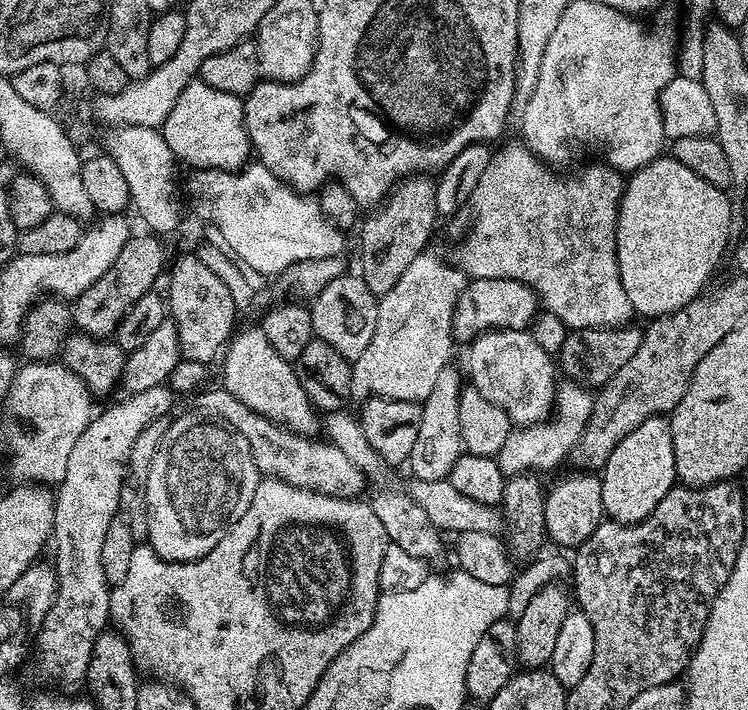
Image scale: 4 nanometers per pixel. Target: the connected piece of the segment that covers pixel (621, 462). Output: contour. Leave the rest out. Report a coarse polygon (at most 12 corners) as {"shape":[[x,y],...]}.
{"shape":[[646,418],[606,458],[605,517],[637,524],[677,483],[672,425]]}

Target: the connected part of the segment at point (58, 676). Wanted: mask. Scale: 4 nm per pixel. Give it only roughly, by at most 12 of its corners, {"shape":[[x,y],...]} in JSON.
{"shape":[[167,384],[93,415],[55,489],[56,593],[40,672],[87,679],[110,620],[102,541]]}

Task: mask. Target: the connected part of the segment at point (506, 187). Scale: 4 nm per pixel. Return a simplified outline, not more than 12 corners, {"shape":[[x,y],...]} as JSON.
{"shape":[[523,142],[492,157],[460,244],[568,329],[634,313],[618,274],[626,180],[556,181]]}

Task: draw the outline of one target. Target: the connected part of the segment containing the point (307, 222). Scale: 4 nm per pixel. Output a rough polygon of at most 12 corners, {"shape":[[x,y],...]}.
{"shape":[[264,164],[197,168],[187,207],[266,278],[343,253],[319,203]]}

